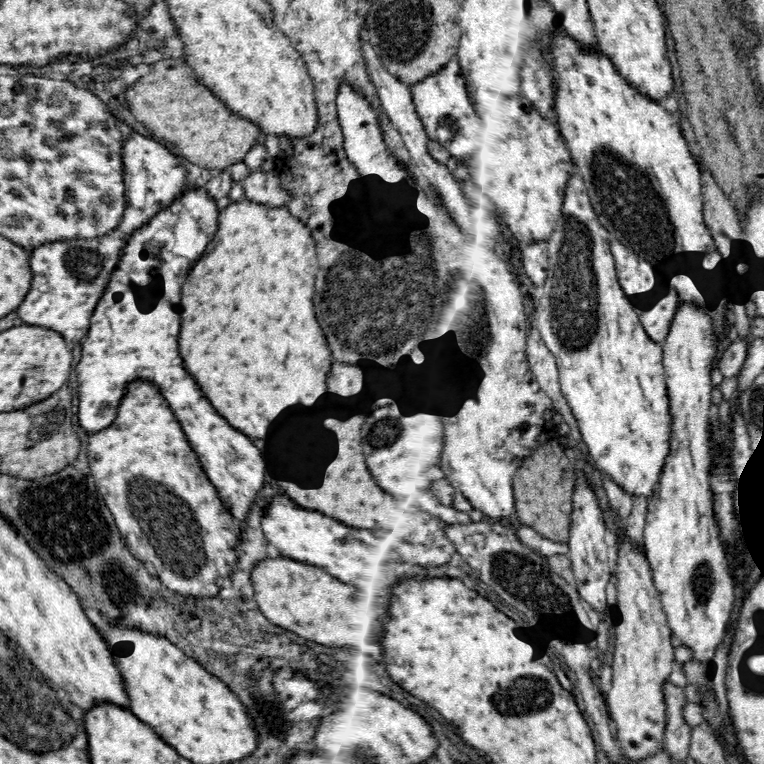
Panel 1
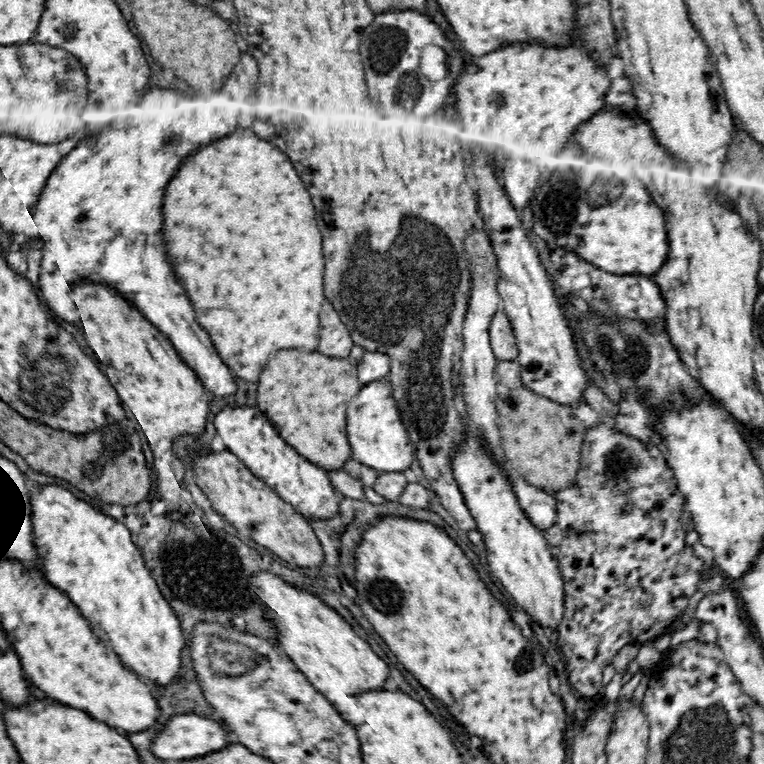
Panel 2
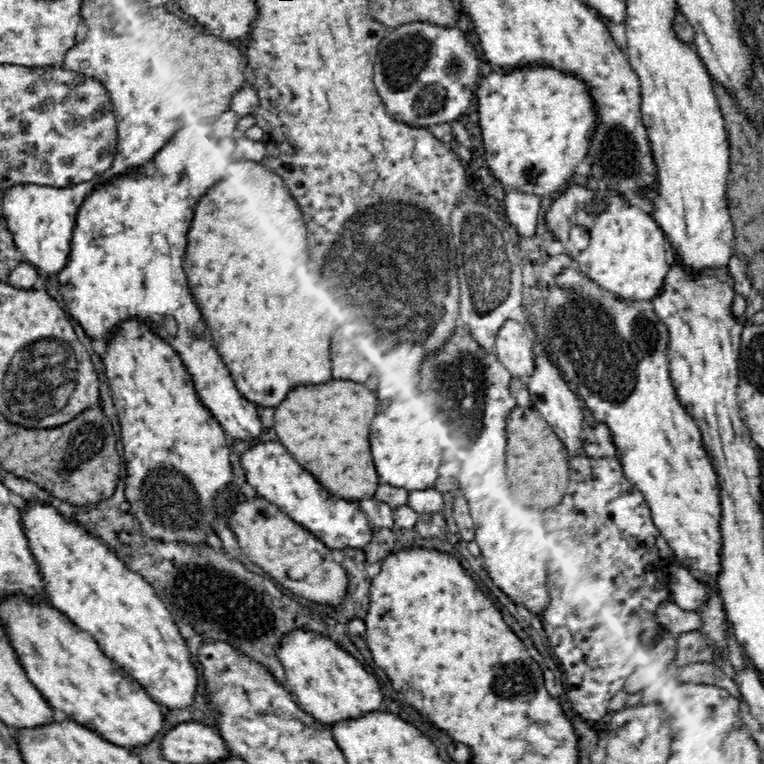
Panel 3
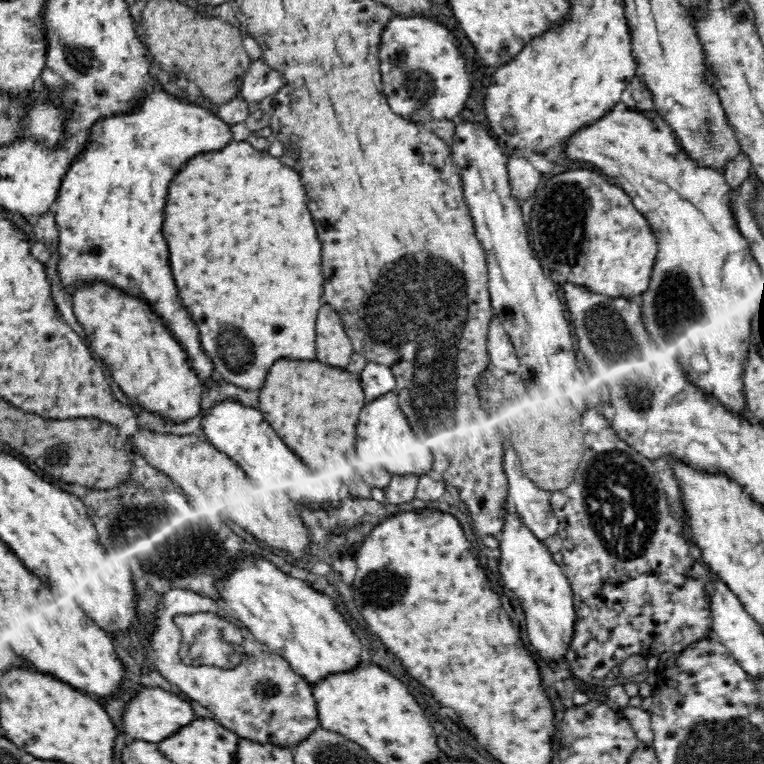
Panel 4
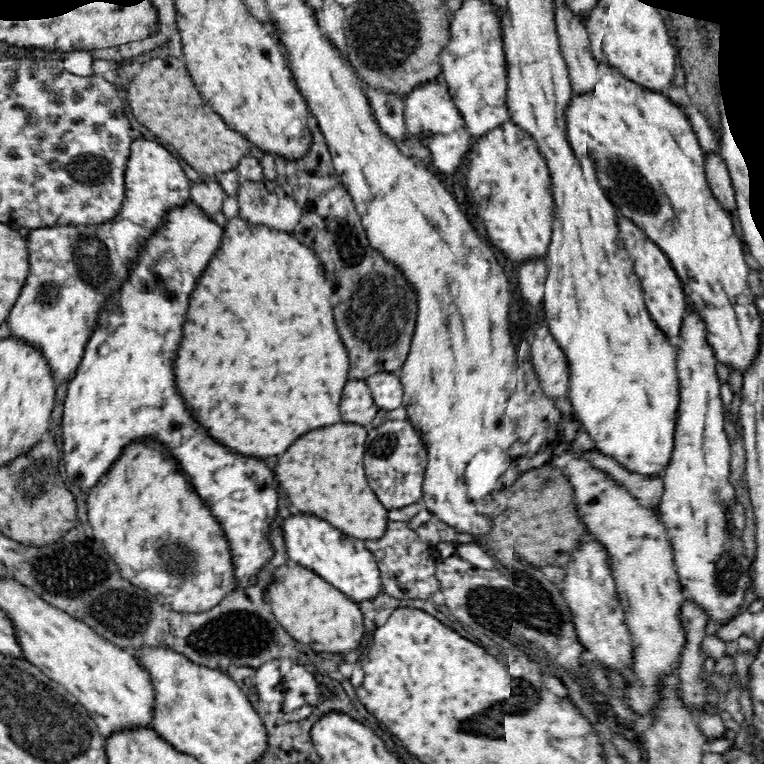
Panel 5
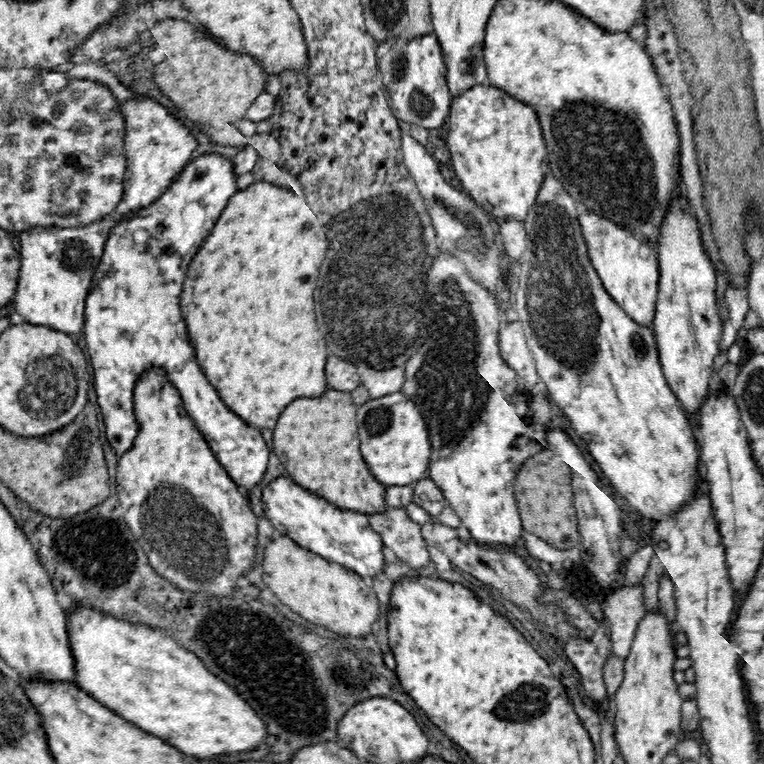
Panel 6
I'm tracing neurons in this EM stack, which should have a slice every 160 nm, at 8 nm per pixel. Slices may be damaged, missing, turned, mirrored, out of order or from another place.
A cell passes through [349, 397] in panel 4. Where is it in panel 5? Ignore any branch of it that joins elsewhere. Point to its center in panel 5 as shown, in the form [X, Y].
[322, 470]

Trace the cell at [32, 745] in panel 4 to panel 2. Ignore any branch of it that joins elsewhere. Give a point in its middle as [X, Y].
[58, 743]

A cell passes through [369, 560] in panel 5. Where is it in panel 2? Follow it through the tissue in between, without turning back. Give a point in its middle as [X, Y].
[244, 430]

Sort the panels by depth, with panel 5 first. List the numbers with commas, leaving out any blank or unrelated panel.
5, 1, 6, 3, 2, 4

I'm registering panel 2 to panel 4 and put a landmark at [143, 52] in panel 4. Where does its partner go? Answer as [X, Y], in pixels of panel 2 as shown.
[132, 24]

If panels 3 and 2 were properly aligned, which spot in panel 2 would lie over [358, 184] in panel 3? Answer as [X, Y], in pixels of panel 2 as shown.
[362, 179]

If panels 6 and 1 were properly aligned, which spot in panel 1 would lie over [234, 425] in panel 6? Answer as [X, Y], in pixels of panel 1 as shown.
[224, 420]

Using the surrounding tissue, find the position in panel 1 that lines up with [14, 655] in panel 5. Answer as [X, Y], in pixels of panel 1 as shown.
[2, 642]

